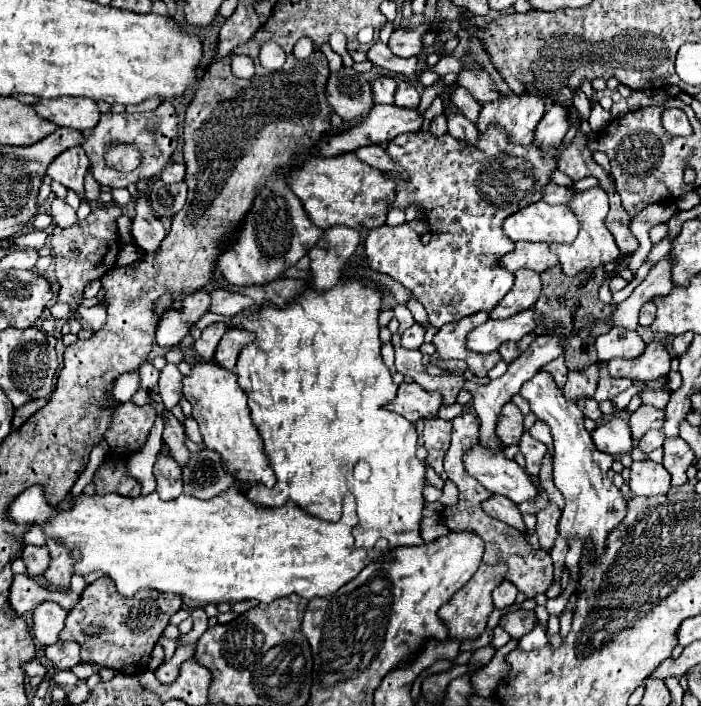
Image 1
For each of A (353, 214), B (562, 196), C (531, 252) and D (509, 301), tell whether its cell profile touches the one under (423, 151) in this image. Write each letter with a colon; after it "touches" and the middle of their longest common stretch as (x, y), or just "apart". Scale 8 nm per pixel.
A: touches (394, 188)
B: touches (542, 189)
C: touches (501, 258)
D: touches (506, 293)

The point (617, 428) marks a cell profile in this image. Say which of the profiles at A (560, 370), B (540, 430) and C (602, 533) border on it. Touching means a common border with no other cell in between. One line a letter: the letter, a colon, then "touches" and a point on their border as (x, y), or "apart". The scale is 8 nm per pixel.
A: apart
B: apart
C: touches (599, 448)

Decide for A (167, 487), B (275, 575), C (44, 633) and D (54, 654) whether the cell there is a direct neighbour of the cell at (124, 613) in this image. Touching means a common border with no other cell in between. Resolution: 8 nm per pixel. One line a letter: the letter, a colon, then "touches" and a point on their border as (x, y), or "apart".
A: apart
B: touches (139, 590)
C: touches (63, 626)
D: touches (77, 643)

